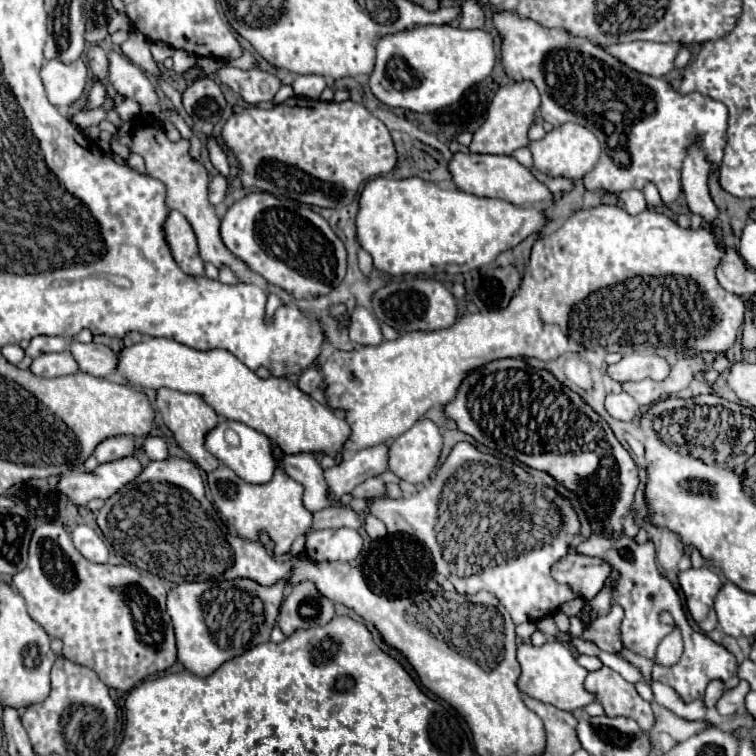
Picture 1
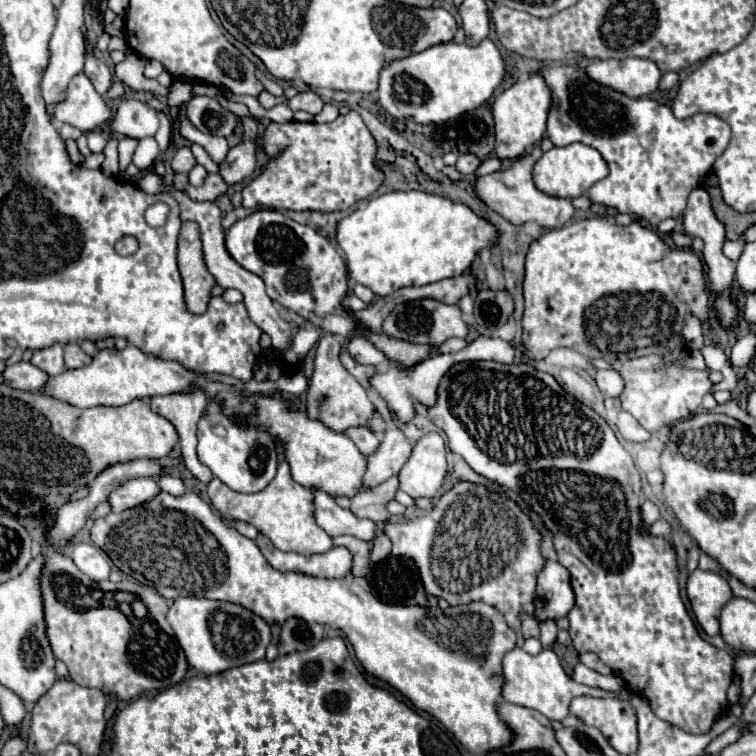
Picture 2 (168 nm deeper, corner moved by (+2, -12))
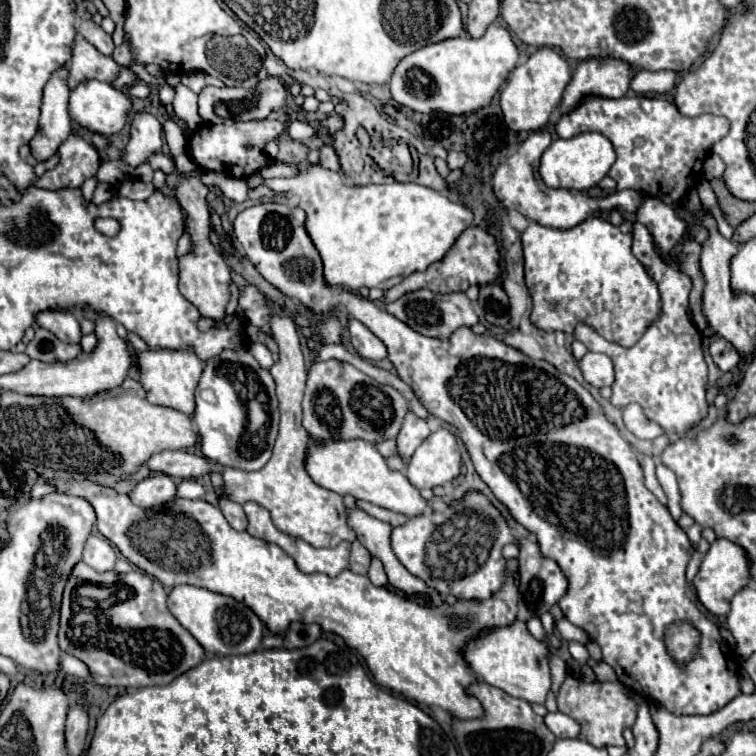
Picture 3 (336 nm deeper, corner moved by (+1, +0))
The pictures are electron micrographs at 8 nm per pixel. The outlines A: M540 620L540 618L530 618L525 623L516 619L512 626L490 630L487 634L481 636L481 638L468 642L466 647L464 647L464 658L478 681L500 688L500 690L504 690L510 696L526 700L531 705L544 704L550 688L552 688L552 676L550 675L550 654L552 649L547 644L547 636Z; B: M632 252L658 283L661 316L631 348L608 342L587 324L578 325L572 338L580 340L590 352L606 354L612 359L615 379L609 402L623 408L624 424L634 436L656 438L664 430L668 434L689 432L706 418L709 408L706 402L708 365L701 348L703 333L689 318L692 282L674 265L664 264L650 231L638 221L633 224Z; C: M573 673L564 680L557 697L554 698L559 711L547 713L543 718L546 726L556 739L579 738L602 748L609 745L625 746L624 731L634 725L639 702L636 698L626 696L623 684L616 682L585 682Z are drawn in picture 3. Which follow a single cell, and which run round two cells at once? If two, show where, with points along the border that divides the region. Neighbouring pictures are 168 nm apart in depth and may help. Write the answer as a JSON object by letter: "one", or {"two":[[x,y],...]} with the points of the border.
{"A":{"two":[[526,623],[527,630],[532,636],[546,641]]},"B":{"two":[[624,408],[630,402],[637,403],[642,408],[643,413],[655,421],[663,430]]},"C":{"two":[[558,711],[569,715],[579,724],[580,738]]}}

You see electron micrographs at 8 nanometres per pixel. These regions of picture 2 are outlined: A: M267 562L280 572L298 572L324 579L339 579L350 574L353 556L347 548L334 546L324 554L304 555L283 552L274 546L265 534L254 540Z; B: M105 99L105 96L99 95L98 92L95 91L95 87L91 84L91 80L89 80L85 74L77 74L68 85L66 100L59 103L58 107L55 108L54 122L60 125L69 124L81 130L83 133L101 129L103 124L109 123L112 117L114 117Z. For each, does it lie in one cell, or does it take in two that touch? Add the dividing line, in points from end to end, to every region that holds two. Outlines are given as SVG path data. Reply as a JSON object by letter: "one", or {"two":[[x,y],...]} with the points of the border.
{"A":"one","B":"one"}

